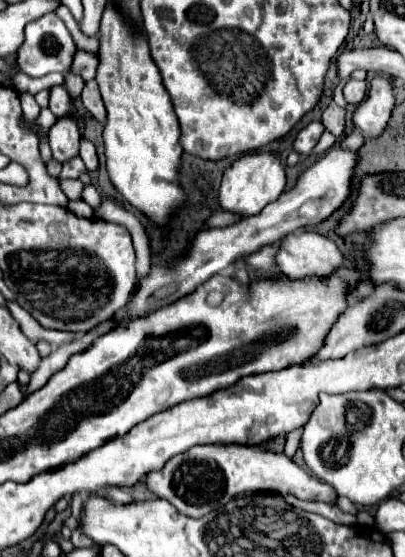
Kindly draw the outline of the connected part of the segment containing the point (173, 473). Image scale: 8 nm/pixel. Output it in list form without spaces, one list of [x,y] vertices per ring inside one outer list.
[[[196,445],[186,453],[174,455],[162,469],[150,471],[146,485],[156,497],[166,499],[188,517],[204,517],[246,491],[272,491],[278,495],[292,493],[300,499],[324,503],[334,503],[336,499],[336,491],[330,485],[310,477],[286,455],[248,445]]]

